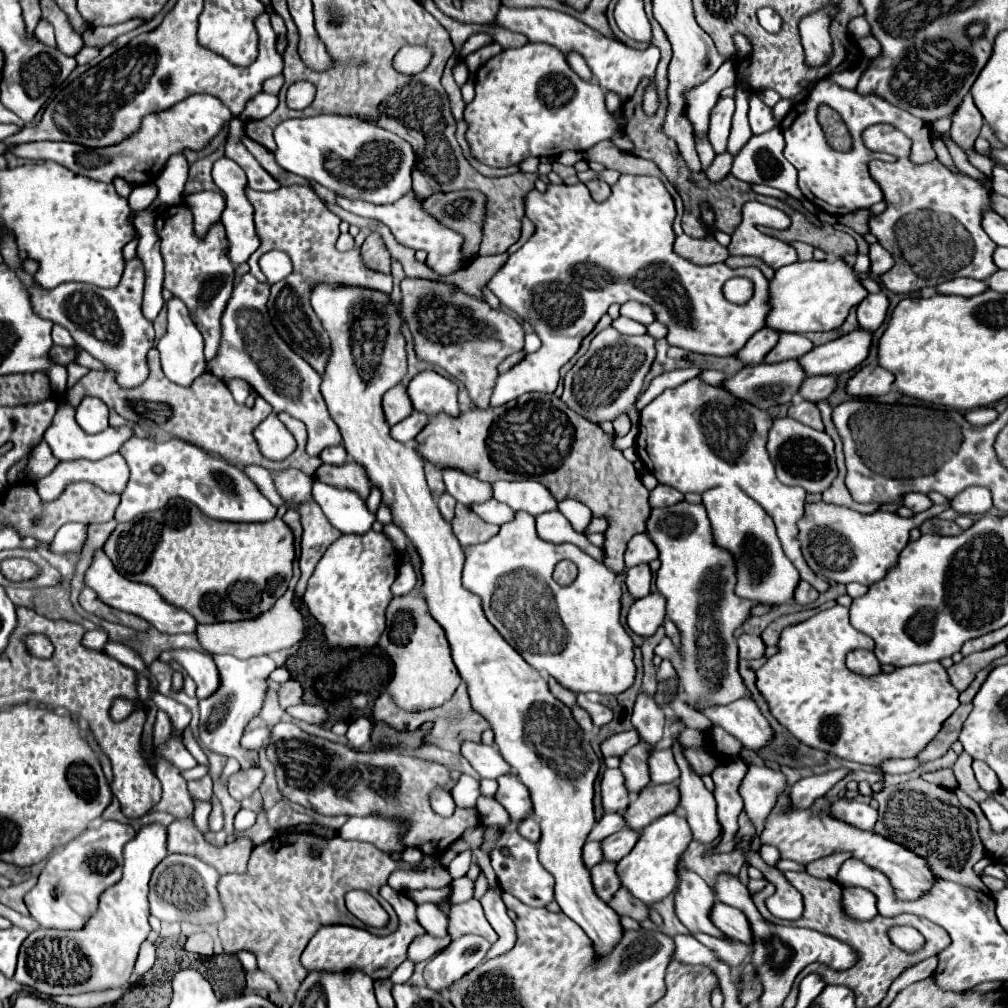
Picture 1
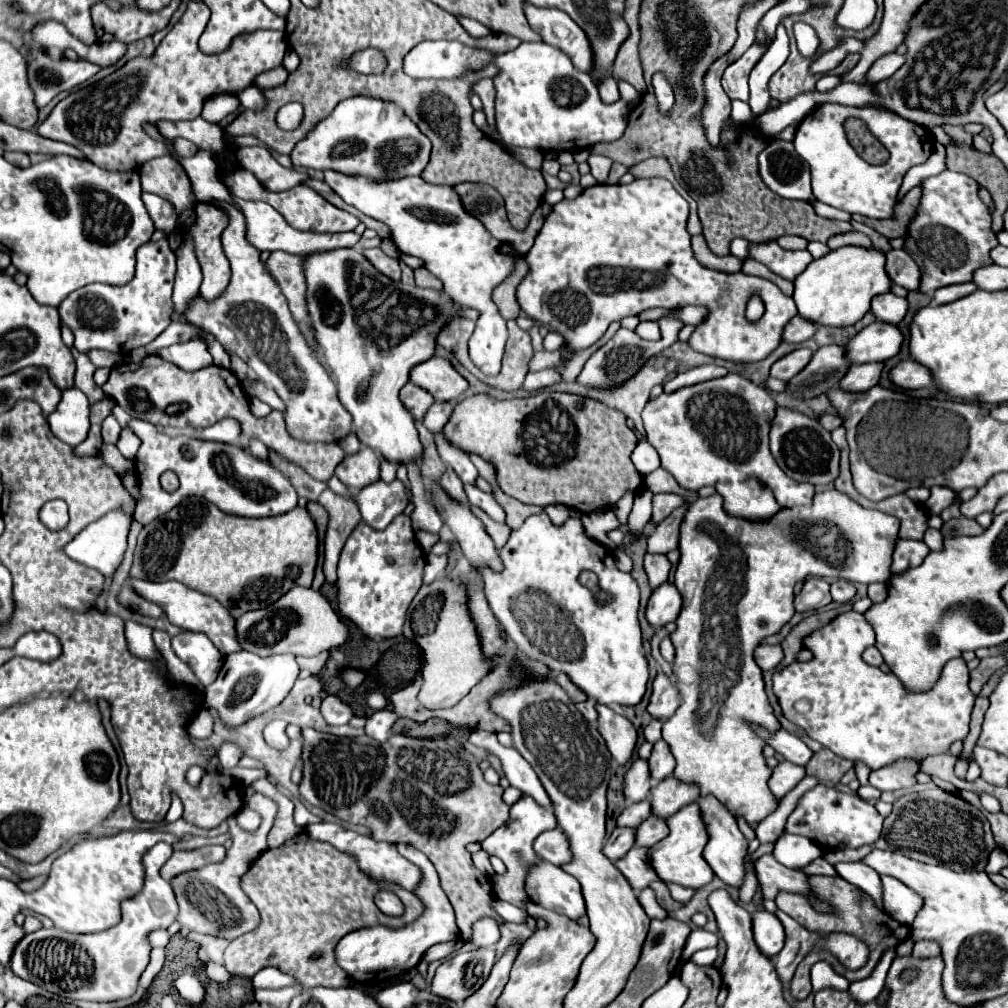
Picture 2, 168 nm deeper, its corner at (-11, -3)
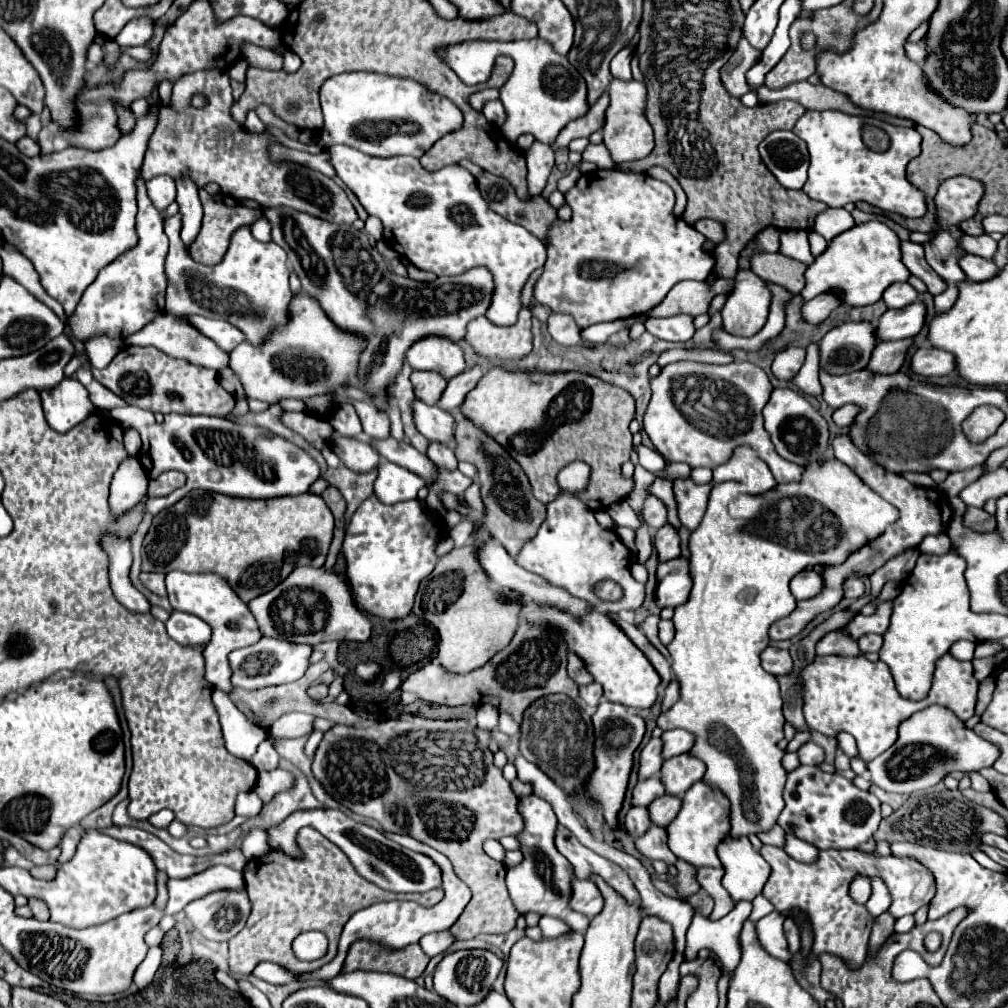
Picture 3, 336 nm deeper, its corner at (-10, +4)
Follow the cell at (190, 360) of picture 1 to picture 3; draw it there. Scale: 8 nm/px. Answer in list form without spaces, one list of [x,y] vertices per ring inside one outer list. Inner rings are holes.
[[[183,176],[177,182],[177,202],[181,206],[181,214],[183,214],[183,230],[181,230],[181,238],[183,242],[189,246],[195,236],[199,234],[201,228],[201,218],[203,218],[203,208],[197,196],[197,184],[189,178]]]

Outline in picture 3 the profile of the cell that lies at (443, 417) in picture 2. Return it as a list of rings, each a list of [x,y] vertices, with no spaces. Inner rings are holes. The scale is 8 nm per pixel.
[[[475,364],[475,366],[467,368],[467,370],[463,370],[461,374],[453,376],[449,380],[449,384],[447,384],[441,400],[439,400],[439,408],[453,410],[453,408],[461,406],[463,400],[465,400],[465,396],[477,386],[477,382],[479,382],[481,376],[483,376],[483,368],[479,364]]]

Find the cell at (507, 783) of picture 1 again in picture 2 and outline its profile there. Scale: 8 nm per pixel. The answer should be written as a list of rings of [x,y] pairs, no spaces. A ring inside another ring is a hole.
[[[522,795],[512,807],[510,807],[510,819],[504,827],[498,827],[492,835],[488,835],[488,839],[482,841],[482,849],[488,855],[494,855],[498,859],[502,859],[502,863],[506,865],[506,873],[502,879],[498,879],[494,883],[494,891],[496,897],[502,901],[508,901],[516,907],[524,907],[528,903],[528,895],[524,891],[524,877],[526,877],[526,869],[530,863],[534,863],[538,857],[532,849],[534,839],[546,831],[546,829],[554,829],[556,827],[556,817],[552,813],[552,809],[540,807],[530,795]]]

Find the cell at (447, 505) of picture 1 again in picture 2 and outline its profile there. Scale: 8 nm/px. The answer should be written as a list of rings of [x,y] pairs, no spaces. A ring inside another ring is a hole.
[[[448,469],[446,473],[444,473],[444,477],[440,479],[440,485],[444,487],[444,491],[448,493],[448,497],[452,497],[452,501],[456,501],[456,503],[468,503],[468,497],[464,495],[464,485],[462,485],[462,481],[456,477],[456,473],[452,471],[452,469]]]

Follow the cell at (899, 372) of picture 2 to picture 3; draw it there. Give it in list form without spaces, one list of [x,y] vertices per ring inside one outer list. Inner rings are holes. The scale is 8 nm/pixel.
[[[919,348],[911,360],[911,368],[921,376],[945,376],[957,368],[955,356],[941,348]]]

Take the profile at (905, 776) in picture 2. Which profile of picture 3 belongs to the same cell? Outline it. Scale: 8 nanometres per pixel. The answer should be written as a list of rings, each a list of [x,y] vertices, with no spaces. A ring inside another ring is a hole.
[[[933,704],[903,720],[899,726],[897,742],[875,760],[871,760],[867,768],[871,772],[873,784],[879,788],[895,794],[913,794],[933,788],[951,772],[969,774],[979,772],[981,768],[989,768],[995,764],[999,754],[999,746],[969,730],[965,722],[959,720],[949,708]]]

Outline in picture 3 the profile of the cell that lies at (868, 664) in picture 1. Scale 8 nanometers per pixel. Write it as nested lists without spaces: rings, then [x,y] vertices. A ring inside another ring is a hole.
[[[863,634],[859,638],[861,652],[879,652],[881,644],[883,644],[883,636],[879,636],[879,634]]]

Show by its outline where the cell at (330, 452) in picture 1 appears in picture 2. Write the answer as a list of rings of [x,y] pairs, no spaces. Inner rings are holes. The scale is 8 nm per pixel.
[[[350,433],[346,439],[340,441],[340,447],[342,447],[342,451],[346,455],[354,455],[360,449],[360,441],[358,441],[358,437],[354,433]]]

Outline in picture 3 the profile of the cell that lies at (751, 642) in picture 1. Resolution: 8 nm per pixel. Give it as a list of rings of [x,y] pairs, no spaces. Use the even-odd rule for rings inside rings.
[[[765,648],[761,654],[761,664],[767,672],[771,672],[773,676],[787,676],[793,670],[793,662],[787,650],[779,650],[779,648]]]

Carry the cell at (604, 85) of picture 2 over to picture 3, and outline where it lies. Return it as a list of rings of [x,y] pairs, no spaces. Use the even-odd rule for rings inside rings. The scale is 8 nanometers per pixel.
[[[605,92],[587,112],[587,116],[581,116],[579,120],[573,120],[571,124],[567,124],[561,134],[557,136],[553,148],[565,148],[573,138],[589,138],[589,134],[597,132],[603,128],[603,122],[605,122],[605,110],[607,110],[607,104],[609,104],[609,94]]]

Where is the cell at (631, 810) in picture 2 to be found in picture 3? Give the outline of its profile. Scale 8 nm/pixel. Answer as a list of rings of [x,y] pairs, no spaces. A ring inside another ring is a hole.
[[[659,776],[639,780],[639,784],[633,790],[633,806],[647,806],[647,804],[651,804],[651,800],[655,800],[663,794],[665,794],[665,788],[663,788],[663,782],[659,780]]]

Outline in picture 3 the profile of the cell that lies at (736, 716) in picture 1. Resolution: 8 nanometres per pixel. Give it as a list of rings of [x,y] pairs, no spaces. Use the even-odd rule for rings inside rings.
[[[807,742],[799,748],[799,760],[801,764],[809,764],[809,766],[817,766],[823,762],[823,748],[819,748],[815,742]]]

